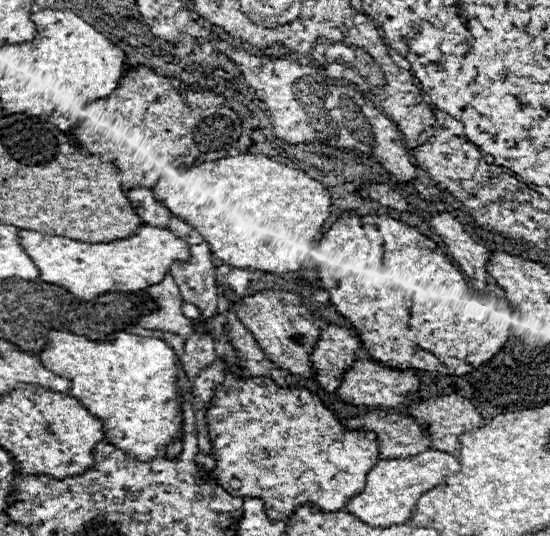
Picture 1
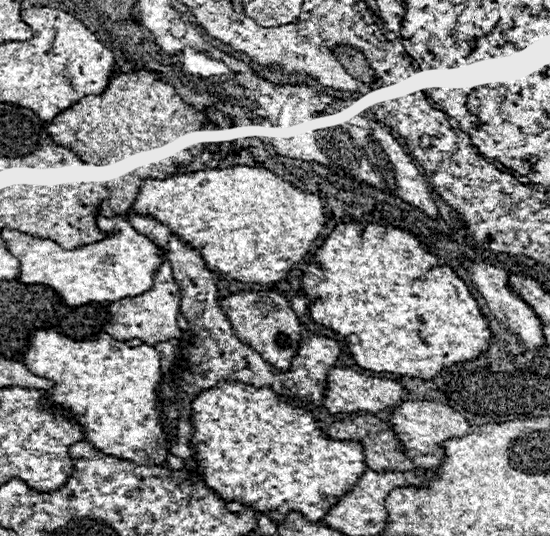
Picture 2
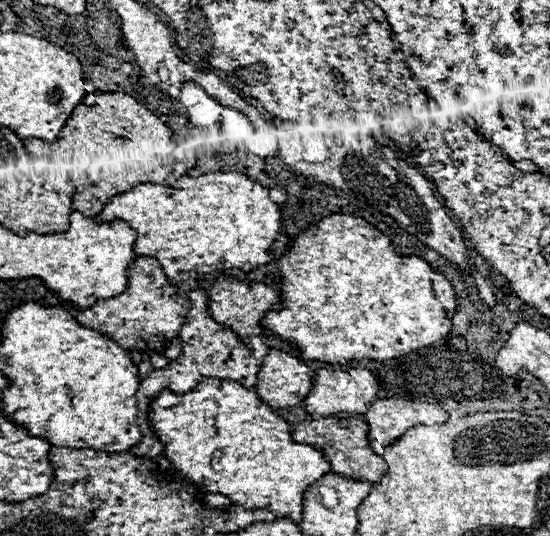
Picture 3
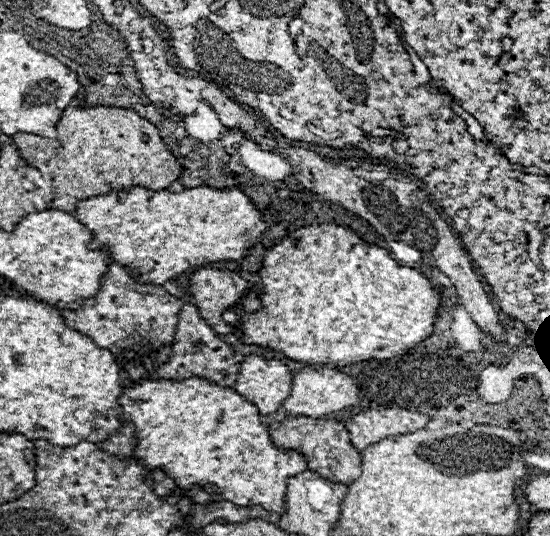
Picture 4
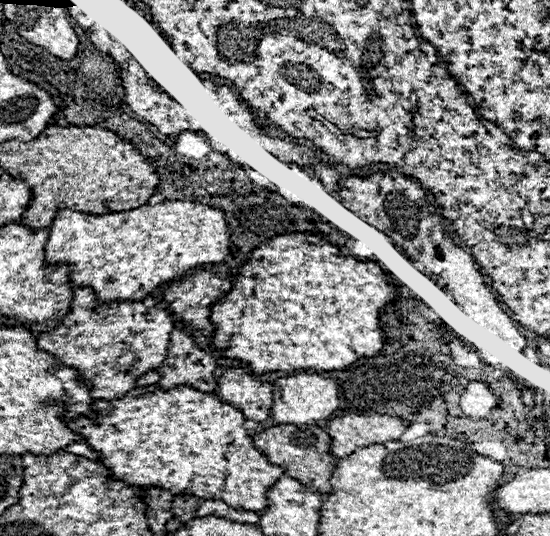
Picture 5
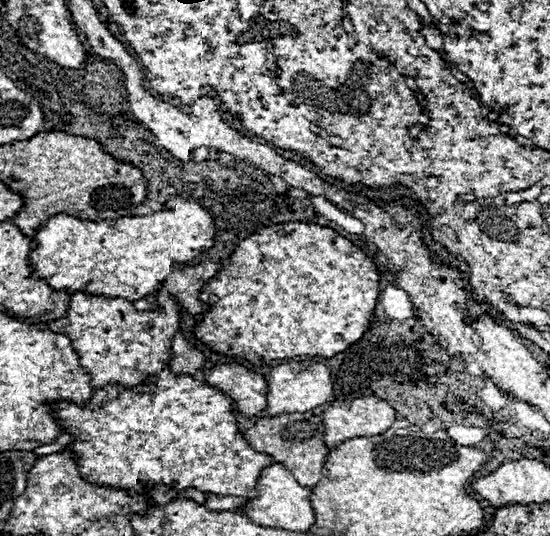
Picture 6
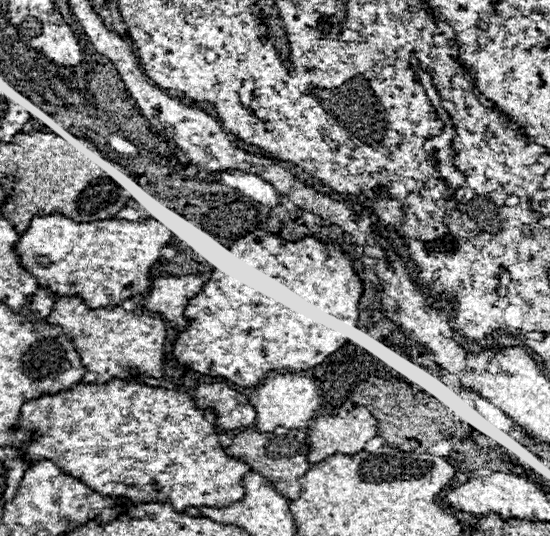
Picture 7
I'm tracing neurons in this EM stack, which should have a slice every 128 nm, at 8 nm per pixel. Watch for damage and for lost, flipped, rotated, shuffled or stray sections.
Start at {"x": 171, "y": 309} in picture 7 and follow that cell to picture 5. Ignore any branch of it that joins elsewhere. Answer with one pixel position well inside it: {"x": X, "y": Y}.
{"x": 191, "y": 298}

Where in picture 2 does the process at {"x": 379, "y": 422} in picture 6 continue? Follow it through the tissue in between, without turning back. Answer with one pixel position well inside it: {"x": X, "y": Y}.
{"x": 421, "y": 427}

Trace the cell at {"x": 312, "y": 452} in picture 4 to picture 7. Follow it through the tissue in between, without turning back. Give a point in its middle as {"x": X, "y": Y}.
{"x": 282, "y": 457}

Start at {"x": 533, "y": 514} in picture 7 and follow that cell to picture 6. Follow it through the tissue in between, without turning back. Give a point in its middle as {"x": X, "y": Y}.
{"x": 527, "y": 482}

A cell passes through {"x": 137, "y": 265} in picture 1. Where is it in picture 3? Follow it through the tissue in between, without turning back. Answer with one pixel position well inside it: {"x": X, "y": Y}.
{"x": 88, "y": 263}

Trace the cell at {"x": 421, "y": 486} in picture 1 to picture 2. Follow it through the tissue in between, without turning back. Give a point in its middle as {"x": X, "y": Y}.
{"x": 361, "y": 513}

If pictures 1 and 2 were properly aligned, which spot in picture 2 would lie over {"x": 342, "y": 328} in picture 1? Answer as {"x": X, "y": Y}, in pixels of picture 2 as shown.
{"x": 340, "y": 333}

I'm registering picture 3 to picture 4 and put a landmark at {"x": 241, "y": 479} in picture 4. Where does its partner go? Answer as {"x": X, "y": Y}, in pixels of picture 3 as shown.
{"x": 249, "y": 482}

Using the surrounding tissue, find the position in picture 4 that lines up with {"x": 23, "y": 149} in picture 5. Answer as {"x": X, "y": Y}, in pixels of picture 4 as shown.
{"x": 29, "y": 142}

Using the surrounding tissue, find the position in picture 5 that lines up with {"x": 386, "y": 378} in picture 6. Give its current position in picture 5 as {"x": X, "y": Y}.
{"x": 379, "y": 392}

